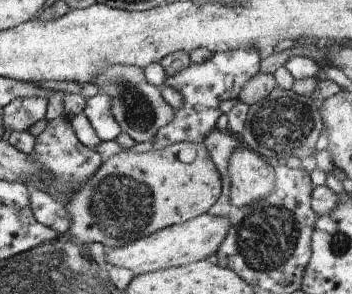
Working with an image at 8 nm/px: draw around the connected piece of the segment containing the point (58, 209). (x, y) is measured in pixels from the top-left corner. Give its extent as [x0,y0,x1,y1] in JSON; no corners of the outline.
[29,190,71,237]

